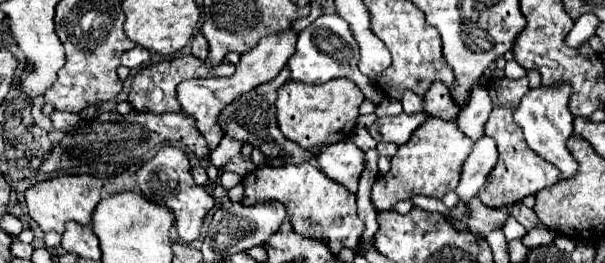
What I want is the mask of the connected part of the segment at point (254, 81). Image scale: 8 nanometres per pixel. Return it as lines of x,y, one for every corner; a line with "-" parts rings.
290,29
284,31
282,35
266,35
260,39
260,43
254,49
250,49
246,55
240,57
240,63
236,65
236,73
232,77
188,79
176,87
176,97
178,97
182,111
196,121
196,129
204,135
210,153
218,147
220,139
224,137
222,127
220,127
220,113
244,93
274,79
280,73
280,69
288,63
290,55
294,55
294,39
296,35

